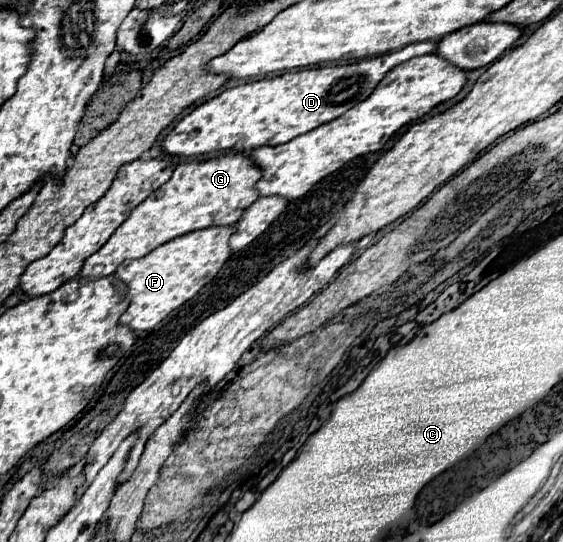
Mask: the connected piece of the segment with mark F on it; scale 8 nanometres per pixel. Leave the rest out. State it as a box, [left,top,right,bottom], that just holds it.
[116,227,232,333]

